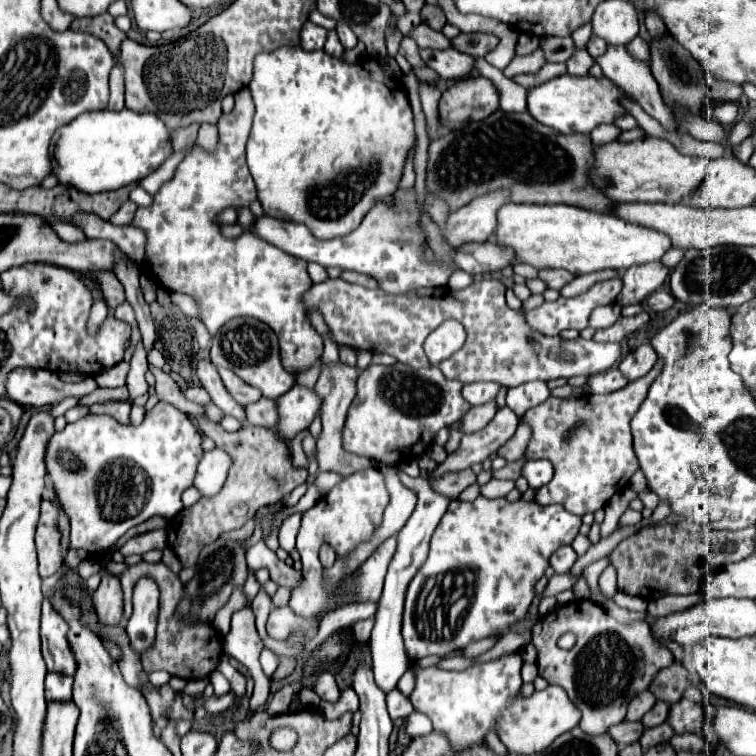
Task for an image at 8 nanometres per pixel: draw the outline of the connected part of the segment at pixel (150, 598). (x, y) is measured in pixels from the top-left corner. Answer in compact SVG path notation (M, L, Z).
M138 580L134 588L134 612L126 624L130 648L140 656L154 646L158 620L158 588L154 580Z

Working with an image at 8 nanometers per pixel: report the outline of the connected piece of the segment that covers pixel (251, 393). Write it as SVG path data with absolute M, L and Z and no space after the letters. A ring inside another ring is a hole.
M218 368L218 372L220 372L220 376L222 376L222 382L224 382L226 390L232 394L232 398L234 398L240 406L248 406L248 404L260 400L260 396L262 396L260 390L254 388L254 386L250 386L250 384L246 384L244 380L240 380L232 370L228 370L228 368Z

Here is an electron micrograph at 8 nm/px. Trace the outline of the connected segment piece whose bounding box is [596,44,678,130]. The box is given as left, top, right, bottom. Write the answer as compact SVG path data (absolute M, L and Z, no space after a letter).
M608 44L606 52L596 58L596 64L602 68L602 72L604 72L604 76L606 76L608 80L612 80L616 86L620 86L626 94L630 94L652 118L660 120L664 128L668 128L668 130L678 130L678 124L674 122L674 118L672 118L668 106L664 104L664 100L662 100L662 96L660 96L660 92L658 92L658 84L656 84L656 80L654 80L654 76L652 76L652 72L650 72L650 68L648 68L646 62L634 58L634 56L626 50L626 46L622 46L622 44Z

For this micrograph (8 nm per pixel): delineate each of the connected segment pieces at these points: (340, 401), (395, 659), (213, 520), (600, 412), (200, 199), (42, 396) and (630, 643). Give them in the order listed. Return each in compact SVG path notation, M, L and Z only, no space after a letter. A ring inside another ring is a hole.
M334 362L334 364L324 364L320 378L316 382L316 392L322 396L322 436L318 438L316 444L316 458L318 458L318 466L320 472L332 470L338 472L342 476L350 476L362 468L368 468L372 462L368 458L360 458L356 454L348 454L342 448L342 428L346 422L346 412L352 404L352 400L356 398L356 376L358 370L354 366L348 366L344 362Z
M399 470L398 475L405 486L412 488L418 492L418 504L416 510L412 512L410 520L404 524L404 528L398 532L398 550L388 566L388 574L384 580L384 590L382 596L378 600L378 610L376 610L376 622L374 622L374 630L372 630L372 638L370 638L370 650L372 650L372 670L374 670L374 678L376 684L384 690L390 692L392 688L396 688L400 676L410 668L410 658L404 652L404 644L402 644L402 634L400 634L400 626L402 626L402 608L404 608L404 594L406 588L412 580L412 576L418 572L418 568L422 566L422 562L426 560L428 554L428 544L430 544L430 536L434 534L438 522L442 520L442 516L448 510L448 504L452 500L448 500L448 496L440 496L438 492L434 492L432 488L428 488L424 478L410 478L404 472Z
M148 366L148 370L156 378L156 392L158 392L160 400L166 400L166 402L174 404L178 410L182 410L184 414L192 416L198 422L200 432L204 436L212 438L216 448L220 448L220 450L224 450L224 452L228 452L232 456L232 468L228 472L228 480L226 480L224 488L216 496L212 496L212 498L200 498L194 506L184 508L166 526L170 548L182 560L184 568L188 568L188 566L196 564L198 552L202 550L202 546L214 542L222 532L230 532L230 530L242 528L256 514L258 508L262 508L266 504L280 502L296 486L306 482L308 472L306 472L306 468L296 468L292 464L290 446L276 432L276 428L262 428L262 426L244 424L236 432L226 432L218 424L214 424L214 422L210 422L206 418L202 404L188 402L182 396L182 392L176 386L176 382L166 372L162 372L156 366Z
M658 364L636 382L612 394L586 394L580 398L548 398L544 404L530 408L522 422L532 430L526 448L526 458L544 458L554 466L554 480L536 490L534 502L562 504L568 512L584 516L608 504L608 500L628 488L630 476L638 470L638 460L632 448L630 420L638 412L652 380L658 374Z
M248 88L240 90L236 94L236 106L230 114L224 114L218 120L220 140L216 152L208 154L200 148L194 148L176 168L172 180L164 182L162 188L154 194L154 202L148 208L138 208L134 216L134 224L146 234L146 262L152 268L154 278L168 288L170 292L186 294L196 300L198 304L198 316L208 328L210 336L216 336L216 332L224 326L224 322L250 316L256 320L262 320L268 324L278 340L280 340L280 354L284 366L290 372L302 372L310 368L320 356L322 356L322 338L312 328L308 316L304 316L304 294L312 286L312 280L306 272L306 262L300 258L294 258L280 248L268 244L266 240L260 240L256 234L244 232L240 238L226 238L220 232L218 214L224 208L242 208L250 206L254 200L258 200L254 180L246 166L244 148L252 130L252 116L254 116L254 104Z
M14 370L8 376L6 390L8 398L20 406L44 406L58 404L64 398L82 398L98 388L94 378L84 378L80 382L62 382L58 374L48 370Z
M572 600L568 604L562 604L540 618L540 624L532 630L532 644L538 648L538 674L548 680L548 684L558 684L566 690L572 704L582 712L580 728L586 734L604 734L610 726L620 724L626 718L628 704L632 696L638 692L648 690L648 684L652 682L652 676L660 672L660 668L666 668L668 664L674 664L674 656L668 648L664 648L660 642L654 640L650 626L644 620L622 624L614 620L600 604L592 600ZM564 632L576 634L576 646L570 650L562 650L556 646L558 638Z

